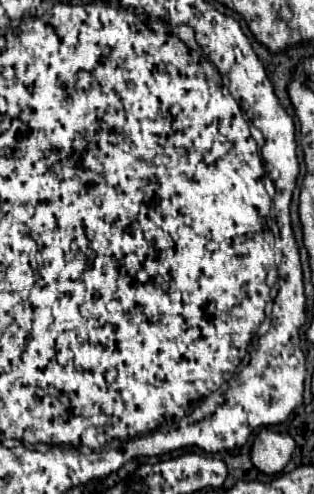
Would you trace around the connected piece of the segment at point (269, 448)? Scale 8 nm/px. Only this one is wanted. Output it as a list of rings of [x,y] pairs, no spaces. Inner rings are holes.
[[[267,429],[267,433],[259,431],[255,437],[251,449],[251,461],[259,471],[275,475],[283,471],[293,451],[295,451],[295,441],[289,433],[275,433]]]

